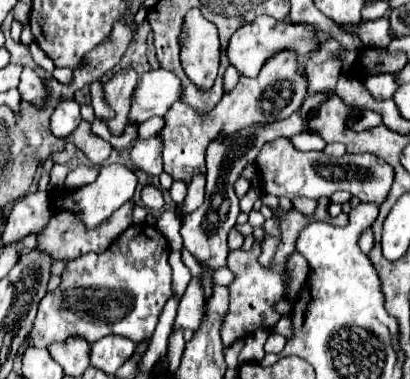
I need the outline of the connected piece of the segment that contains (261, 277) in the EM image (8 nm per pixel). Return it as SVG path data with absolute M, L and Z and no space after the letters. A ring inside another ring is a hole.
M320 200L314 216L310 216L310 218L300 214L298 210L290 210L288 214L282 216L282 224L280 224L282 238L280 238L280 244L278 244L278 250L276 250L276 256L274 256L274 262L272 262L270 270L264 270L258 264L256 252L238 252L238 256L236 256L236 250L230 250L228 268L234 270L236 278L228 286L228 290L230 290L230 308L228 308L228 314L224 316L224 322L222 322L222 342L224 342L224 346L232 344L234 340L244 338L248 334L246 328L274 328L276 326L276 322L280 320L280 314L274 310L274 306L276 306L278 300L284 300L284 296L286 296L286 290L288 290L286 260L288 260L288 256L292 256L296 252L296 240L298 240L300 230L304 226L308 226L310 222L320 222L320 220L324 220L328 224L334 224L334 226L346 226L348 224L348 220L344 220L342 216L330 218L328 204L330 204L330 200Z

